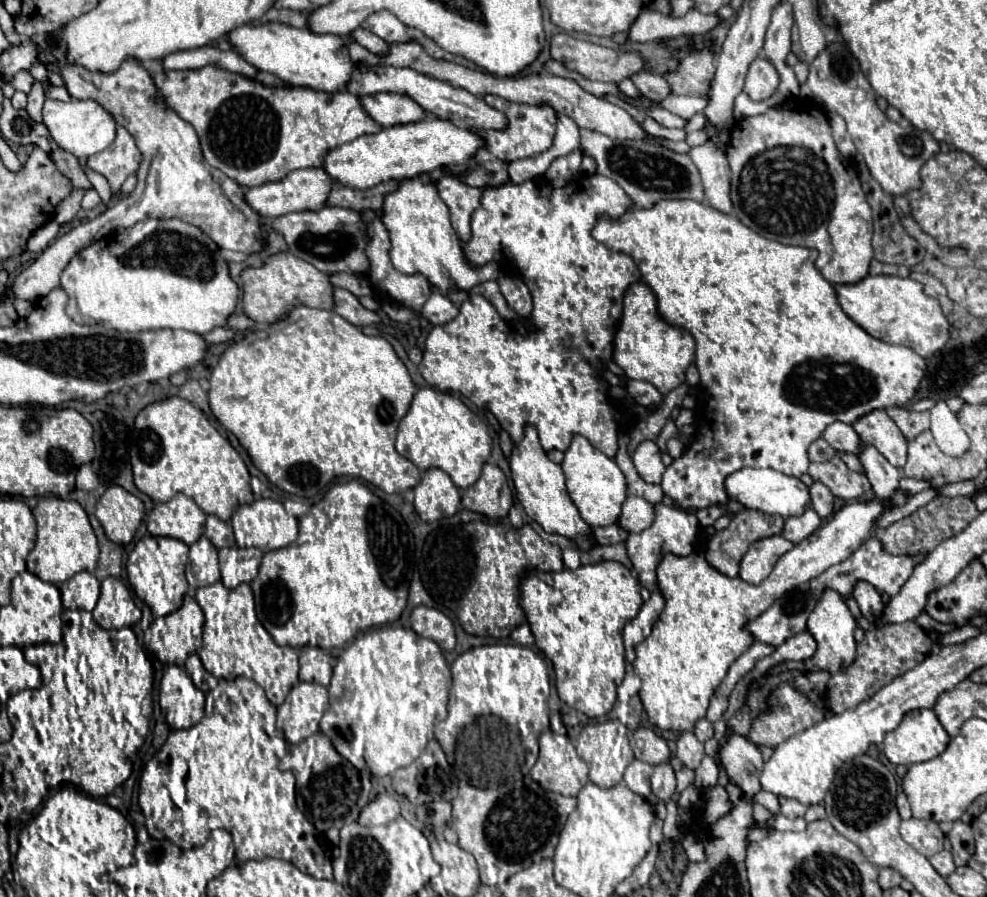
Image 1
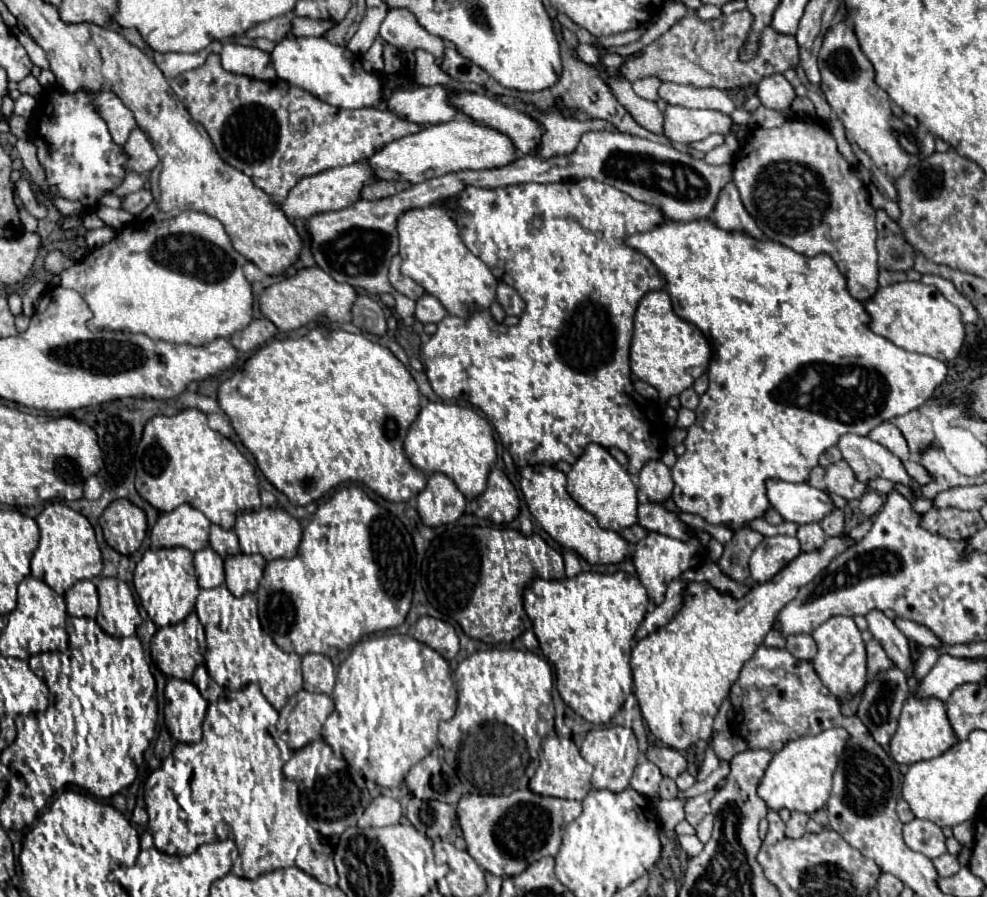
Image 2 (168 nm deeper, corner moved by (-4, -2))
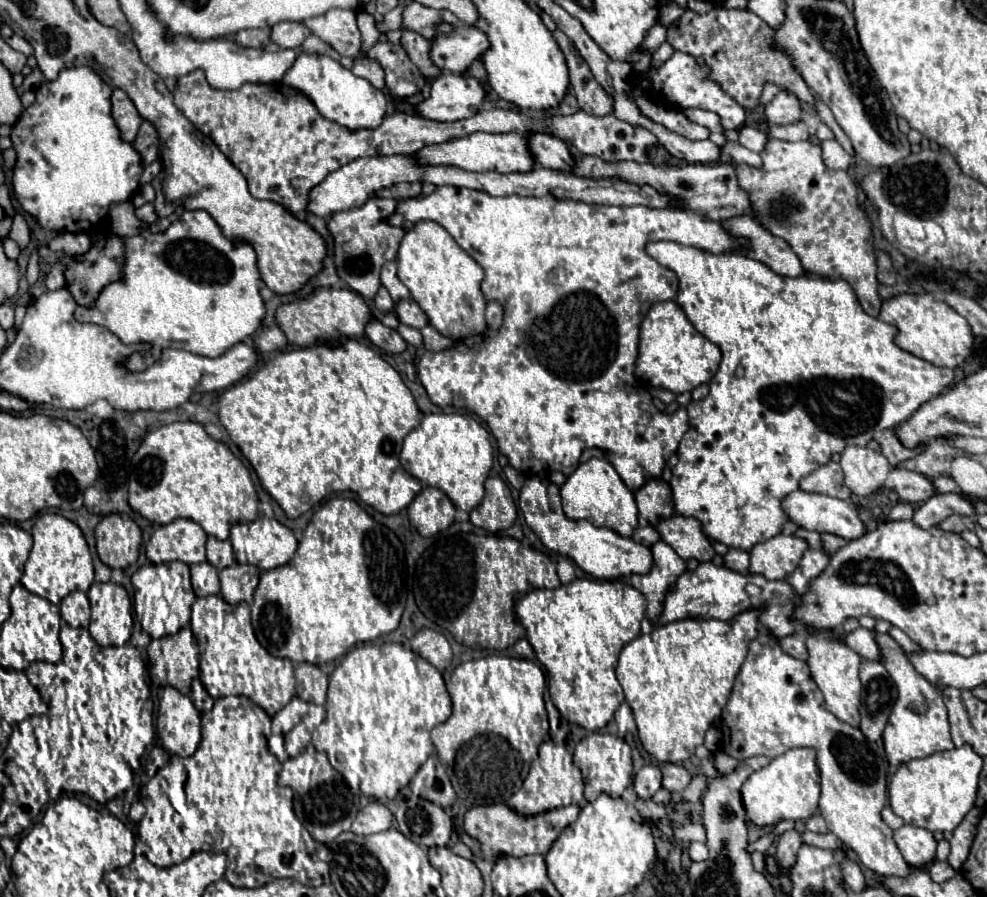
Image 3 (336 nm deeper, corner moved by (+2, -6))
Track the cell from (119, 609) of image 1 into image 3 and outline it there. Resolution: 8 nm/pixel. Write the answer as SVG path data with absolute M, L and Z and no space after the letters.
M114 582L106 584L92 584L88 590L88 598L92 604L92 616L90 616L90 634L100 646L122 646L130 640L132 634L132 610L130 610L130 598L128 592Z

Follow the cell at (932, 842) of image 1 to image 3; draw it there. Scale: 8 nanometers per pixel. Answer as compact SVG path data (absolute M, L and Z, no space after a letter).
M904 824L894 832L894 842L904 860L914 868L926 868L936 858L936 840L926 828Z

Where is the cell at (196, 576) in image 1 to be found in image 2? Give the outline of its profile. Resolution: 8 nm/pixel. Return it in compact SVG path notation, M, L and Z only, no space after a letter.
M212 548L194 554L194 568L200 588L216 588L224 584L224 560Z

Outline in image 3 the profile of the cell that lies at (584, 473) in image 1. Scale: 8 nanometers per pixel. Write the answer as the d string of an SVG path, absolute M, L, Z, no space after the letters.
M590 458L588 462L580 464L568 480L560 488L562 494L562 506L564 514L572 520L588 520L598 528L608 528L618 532L620 536L632 536L634 528L638 526L638 508L632 490L626 488L618 472L608 460Z

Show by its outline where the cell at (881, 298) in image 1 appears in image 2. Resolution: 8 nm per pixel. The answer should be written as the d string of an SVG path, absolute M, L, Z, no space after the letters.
M898 282L878 288L878 292L864 302L864 308L872 318L870 328L876 334L888 338L904 350L928 354L942 362L954 360L966 338L960 310L950 304L936 286L926 286L922 282Z

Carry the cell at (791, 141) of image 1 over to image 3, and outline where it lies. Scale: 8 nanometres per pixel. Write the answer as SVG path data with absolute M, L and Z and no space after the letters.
M770 138L760 156L760 168L736 164L738 186L750 198L754 218L758 218L770 234L790 244L806 272L832 280L844 278L854 288L864 312L878 316L882 300L876 290L872 224L858 204L858 188L850 174L828 168L822 160L822 148L810 140L786 142Z

